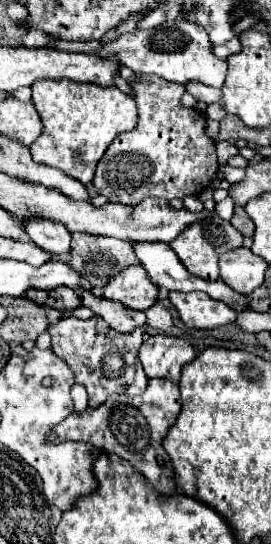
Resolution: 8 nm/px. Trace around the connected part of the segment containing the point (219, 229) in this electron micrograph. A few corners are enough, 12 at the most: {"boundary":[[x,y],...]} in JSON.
{"boundary":[[212,215],[170,247],[192,275],[216,281],[220,253],[242,233]]}

